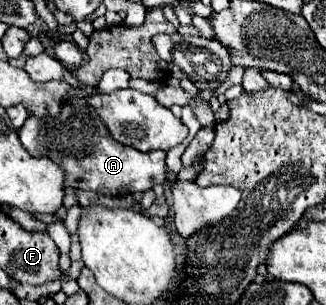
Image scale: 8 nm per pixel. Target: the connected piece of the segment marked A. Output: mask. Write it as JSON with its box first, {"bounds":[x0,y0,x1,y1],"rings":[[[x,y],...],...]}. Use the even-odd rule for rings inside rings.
{"bounds":[18,92,166,196],"rings":[[[70,92],[62,106],[60,116],[34,116],[30,114],[24,126],[18,130],[18,138],[22,146],[34,154],[34,158],[50,158],[58,166],[62,166],[66,174],[66,188],[82,188],[82,190],[98,190],[102,194],[124,196],[134,192],[146,192],[154,184],[166,182],[166,152],[140,152],[132,146],[124,146],[112,138],[106,130],[106,124],[100,120],[96,110],[88,104],[80,92]]]}

